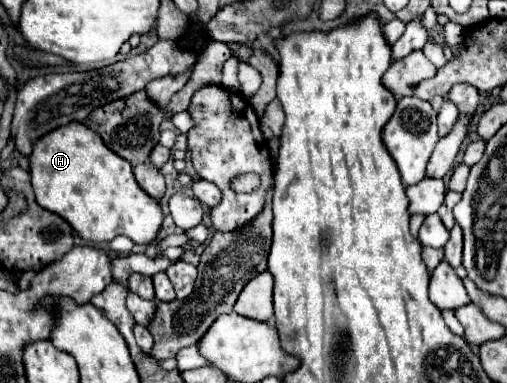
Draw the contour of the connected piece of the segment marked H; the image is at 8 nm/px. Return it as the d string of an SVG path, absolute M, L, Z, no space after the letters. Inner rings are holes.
M72 121L40 137L36 141L36 147L32 147L32 155L28 157L28 161L30 161L32 189L38 205L64 217L82 239L102 243L112 241L116 235L126 235L134 243L148 245L158 235L162 225L160 205L138 187L132 175L132 165L126 159L120 159L120 155L112 155L112 151L104 147L104 141L100 141L96 131L88 131L84 123Z

